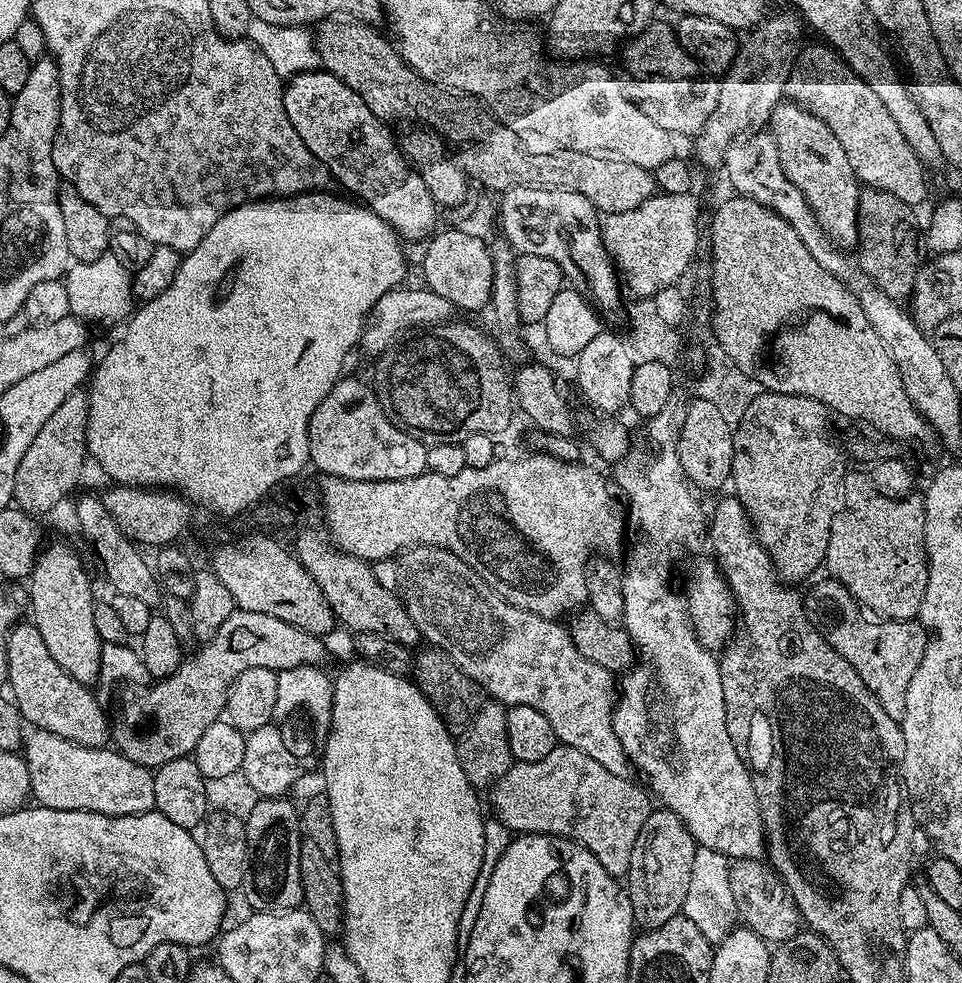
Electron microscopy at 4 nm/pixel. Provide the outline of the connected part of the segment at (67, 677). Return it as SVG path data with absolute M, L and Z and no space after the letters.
M21 622L13 626L6 638L6 658L8 659L8 682L11 699L33 729L50 734L58 734L78 746L102 748L110 740L110 718L102 705L96 701L93 689L78 682L50 654L42 634L36 625Z

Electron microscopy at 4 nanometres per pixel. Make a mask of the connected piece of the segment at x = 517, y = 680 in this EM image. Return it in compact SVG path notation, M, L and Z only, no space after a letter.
M413 546L399 553L398 565L398 592L404 601L404 608L410 614L414 626L418 626L421 637L431 647L444 651L466 675L480 684L493 701L505 706L534 706L538 714L546 714L550 726L554 726L559 743L574 746L574 750L582 750L582 754L590 754L590 758L606 766L610 774L629 775L628 757L612 725L613 673L578 654L572 635L565 625L563 628L556 620L530 614L506 602L473 568L468 567L463 558L444 548Z

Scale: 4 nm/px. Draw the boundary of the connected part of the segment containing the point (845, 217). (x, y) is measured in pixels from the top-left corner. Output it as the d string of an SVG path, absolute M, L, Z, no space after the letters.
M781 102L772 111L770 131L778 146L778 162L786 178L802 190L818 226L833 244L844 250L851 249L851 244L853 247L858 241L856 227L862 185L850 166L850 158L846 158L846 150L842 150L842 142L834 138L834 130L805 105Z

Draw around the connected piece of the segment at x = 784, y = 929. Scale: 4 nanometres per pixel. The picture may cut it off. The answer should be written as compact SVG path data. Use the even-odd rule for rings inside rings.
M733 860L730 864L730 890L734 893L736 915L743 927L754 930L769 945L775 946L794 938L802 931L800 912L771 867L758 860Z

